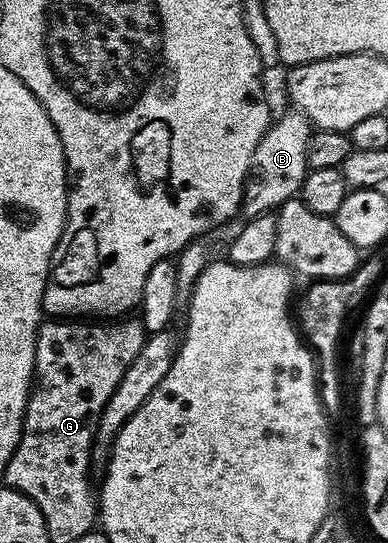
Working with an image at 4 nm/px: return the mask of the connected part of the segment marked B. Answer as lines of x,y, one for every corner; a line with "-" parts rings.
290,110
272,123
255,151
251,171
247,173
247,183
243,186
241,212
244,217
266,216
278,210
285,201
300,195
308,174
307,147
311,145
313,124
299,110

